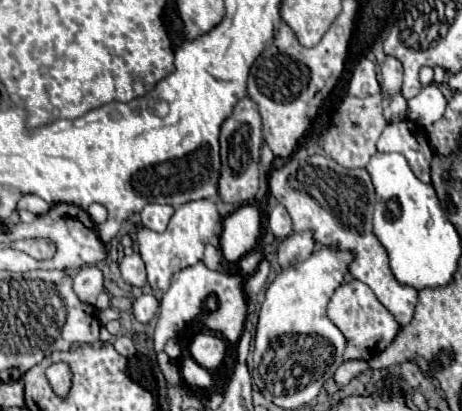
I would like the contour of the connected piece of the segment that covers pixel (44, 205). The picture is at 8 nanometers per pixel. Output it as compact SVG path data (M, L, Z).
M25 195L25 197L17 203L17 209L19 209L19 211L21 211L21 209L27 209L27 211L31 211L31 213L35 213L35 215L45 215L51 207L53 207L53 203L47 203L45 199L41 199L41 197L37 197L37 195Z

